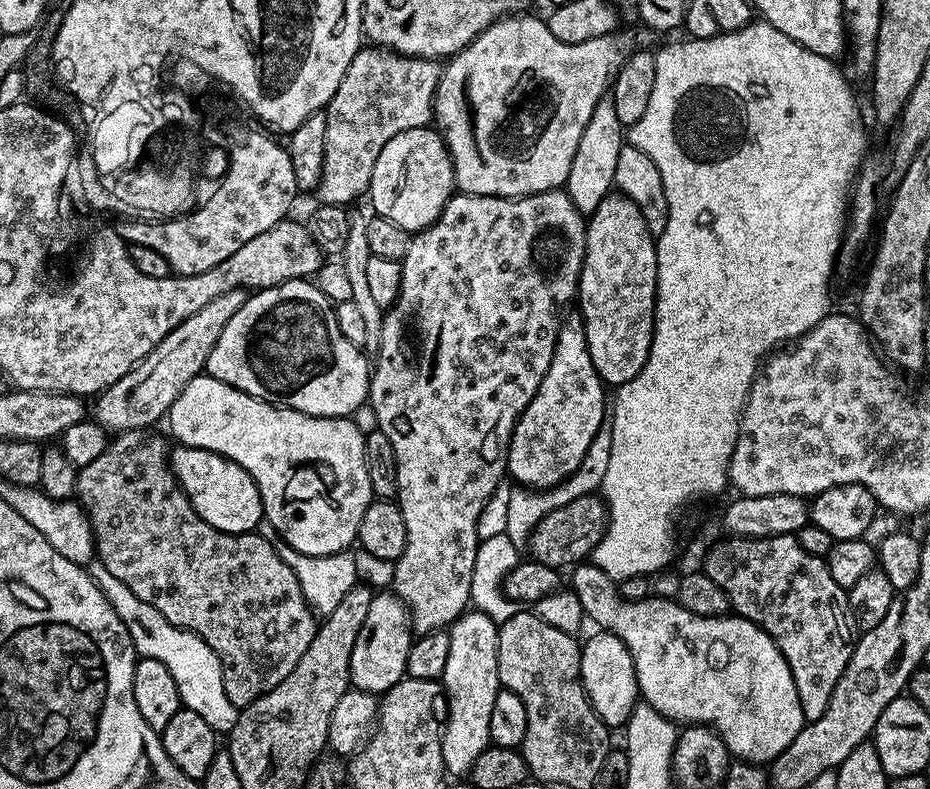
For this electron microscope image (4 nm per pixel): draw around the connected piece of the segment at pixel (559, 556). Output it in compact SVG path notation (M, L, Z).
M599 495L574 498L558 510L550 510L537 525L527 540L526 548L532 552L531 559L557 570L579 565L591 557L593 550L602 542L602 534L608 529L608 506Z

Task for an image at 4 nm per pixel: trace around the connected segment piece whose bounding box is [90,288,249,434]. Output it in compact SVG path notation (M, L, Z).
M243 288L230 290L222 294L222 298L214 298L214 302L202 306L198 314L190 314L186 322L170 330L170 334L166 334L166 338L162 338L162 342L158 342L158 346L154 346L154 350L146 354L146 358L142 358L142 362L135 364L125 376L114 382L114 386L95 397L96 405L93 408L91 405L90 408L95 423L109 434L139 428L151 429L159 420L161 423L167 417L174 398L178 398L178 394L186 390L188 383L207 369L210 350L214 350L222 330L226 330L226 322L230 322L230 318L234 318L234 314L242 310L248 298L249 293Z

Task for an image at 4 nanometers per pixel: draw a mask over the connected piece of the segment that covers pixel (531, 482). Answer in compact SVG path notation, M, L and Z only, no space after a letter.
M565 323L556 339L554 358L550 362L550 370L542 378L542 386L538 390L536 399L531 400L524 407L524 412L516 422L516 429L512 431L512 440L508 444L507 475L517 485L527 486L533 490L553 488L562 480L567 480L570 474L582 462L594 434L598 434L600 425L606 420L606 385L600 379L598 370L594 370L594 362L588 353L586 330L583 323Z

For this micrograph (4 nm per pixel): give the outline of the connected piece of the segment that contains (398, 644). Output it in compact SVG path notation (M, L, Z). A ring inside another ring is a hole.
M377 591L372 597L366 622L362 622L358 638L354 641L354 650L350 654L351 687L373 694L390 691L398 681L405 679L406 658L410 654L413 639L408 607L396 597L395 592Z

